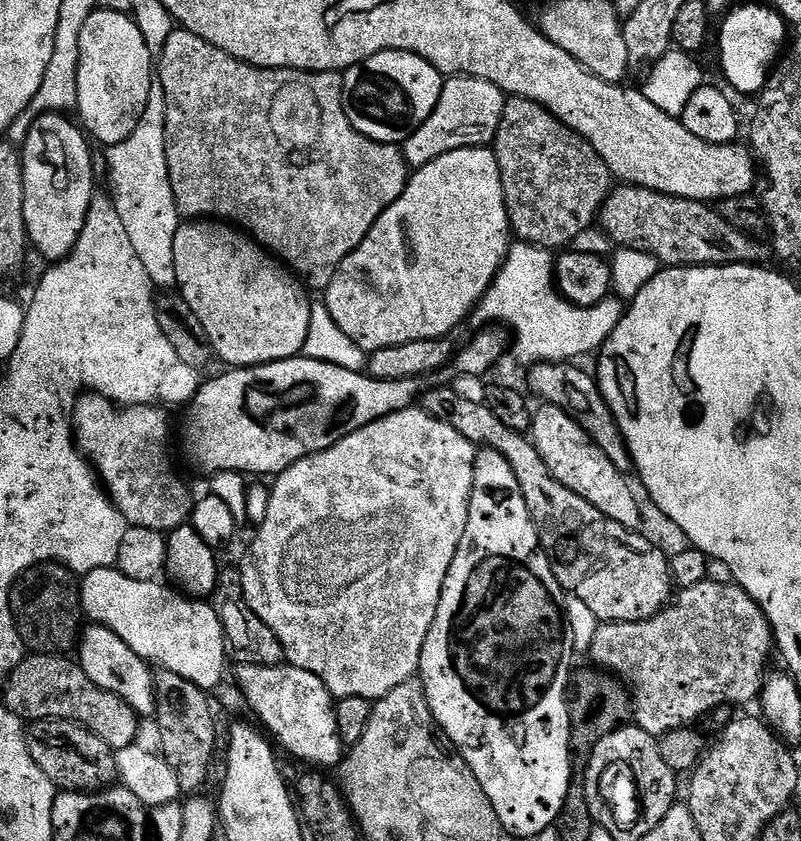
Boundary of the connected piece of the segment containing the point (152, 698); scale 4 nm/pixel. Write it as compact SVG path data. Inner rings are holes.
M89 623L83 629L78 641L78 663L82 671L102 690L110 694L118 694L122 702L126 702L136 715L141 718L151 717L156 711L156 682L153 669L114 630L101 624Z

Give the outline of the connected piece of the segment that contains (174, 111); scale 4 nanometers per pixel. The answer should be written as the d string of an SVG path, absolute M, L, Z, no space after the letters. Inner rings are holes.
M174 30L168 40L166 40L165 48L158 55L158 88L159 91L160 88L164 91L162 107L164 110L164 137L166 138L166 162L168 163L168 173L170 174L170 186L174 190L174 202L176 203L176 209L180 211L181 217L215 218L217 221L227 222L229 225L243 230L261 248L271 252L273 256L283 261L309 289L320 288L320 290L326 290L330 286L330 282L334 278L334 274L336 273L336 269L339 268L340 263L364 241L366 234L370 234L374 222L378 222L380 215L394 202L398 202L398 198L403 194L404 187L407 186L410 179L410 165L405 160L403 151L397 145L379 144L378 141L366 138L358 130L354 130L354 126L344 109L344 77L335 72L297 72L291 68L253 68L250 64L241 64L239 60L234 59L233 56L226 54L222 50L218 50L218 46L206 42L201 36L195 36L193 32Z

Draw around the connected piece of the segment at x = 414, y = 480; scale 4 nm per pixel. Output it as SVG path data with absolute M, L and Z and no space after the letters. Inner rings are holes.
M413 406L342 438L333 448L302 458L275 477L276 485L270 488L270 510L266 510L266 518L255 529L256 537L248 548L248 557L244 565L239 565L238 571L242 578L243 600L250 610L254 610L254 614L258 614L258 618L262 618L262 622L266 622L266 626L270 626L270 630L274 630L291 667L301 668L322 678L333 697L342 700L366 698L373 702L390 694L394 686L402 686L402 682L413 679L419 673L422 648L436 617L442 586L466 530L477 451L477 445L462 438L458 430L430 418L427 412Z

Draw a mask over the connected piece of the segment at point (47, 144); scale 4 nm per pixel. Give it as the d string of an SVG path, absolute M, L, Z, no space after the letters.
M49 114L46 116L39 116L34 122L34 126L28 131L28 137L24 140L22 145L22 159L24 162L24 213L26 214L26 230L28 231L28 238L33 249L36 248L45 256L46 259L52 260L48 262L59 262L65 260L69 254L74 250L74 246L78 242L78 238L82 234L82 226L86 222L86 214L90 210L90 202L94 195L92 183L94 177L92 174L92 158L94 155L93 149L88 149L90 145L89 137L86 135L83 127L79 123L68 121L69 117L64 114Z

